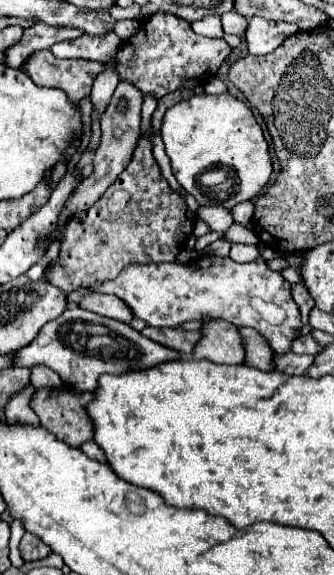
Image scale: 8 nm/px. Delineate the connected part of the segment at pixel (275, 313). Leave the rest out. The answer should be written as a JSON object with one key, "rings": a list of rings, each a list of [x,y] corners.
{"rings":[[[205,256],[201,262],[193,264],[179,264],[179,262],[169,262],[169,264],[129,264],[125,270],[121,270],[113,280],[101,282],[95,286],[89,286],[93,292],[103,294],[103,286],[107,294],[119,296],[133,312],[135,318],[145,320],[147,326],[155,328],[175,328],[187,320],[201,320],[201,318],[213,318],[213,320],[227,320],[239,328],[249,326],[255,328],[267,342],[269,346],[279,352],[279,354],[289,354],[293,340],[299,336],[301,330],[301,316],[299,316],[299,306],[291,298],[291,284],[279,274],[269,270],[269,266],[257,258],[253,262],[233,262],[229,256],[227,258],[217,258],[217,256]]]}

